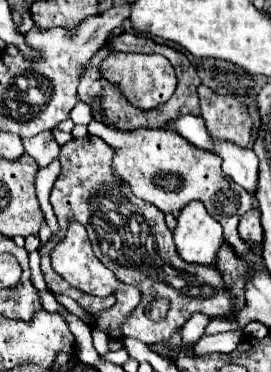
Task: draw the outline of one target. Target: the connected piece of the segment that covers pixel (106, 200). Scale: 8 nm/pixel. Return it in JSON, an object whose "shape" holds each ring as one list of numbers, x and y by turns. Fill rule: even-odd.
{"shape":[[87,135,85,139,71,139,61,147,61,175,57,177,51,191,51,205,59,219,60,231,50,237,47,245,38,249,47,287,53,293,75,299,85,311,93,315,107,311,113,305,113,297,101,299,85,295,83,291,63,281,61,275,55,273,51,267,51,250,63,239,69,223,77,221,87,229,93,249,97,249,97,257,117,275,117,279,135,285,143,295,139,307,129,315,127,323,121,325,123,337,133,337,147,345,159,341,163,343,169,341,193,313,205,313,209,317,233,313,233,303,229,303,229,293,225,293,225,285,221,285,221,275,213,267,195,265,181,259,173,245,171,231,165,225,165,213,161,213,161,209,157,209,153,203,137,199,129,191,129,185,119,183,119,177,113,173,111,167,113,157,115,151,111,149,111,145,107,145,101,137,91,135],[153,297,165,297,171,301,171,309,163,323,149,323,149,319,143,315,143,307,151,303]]}

